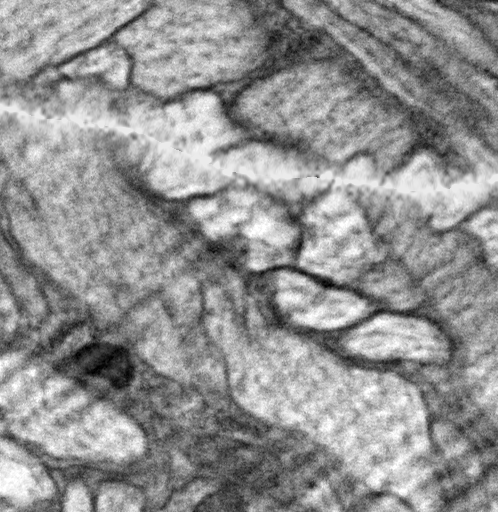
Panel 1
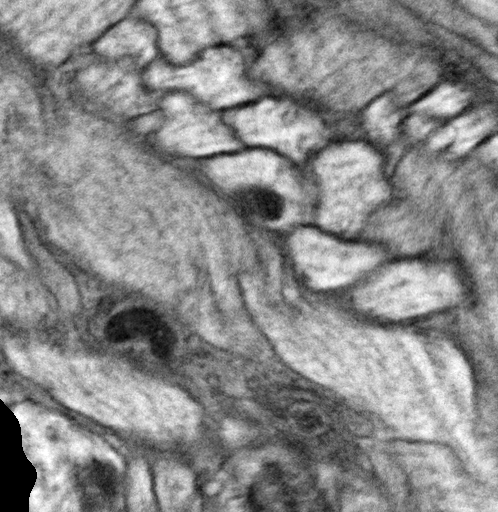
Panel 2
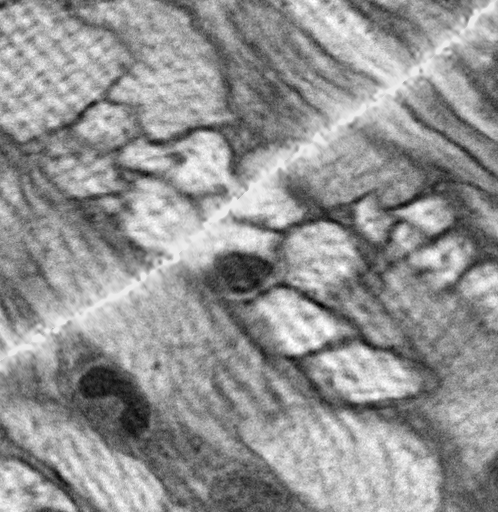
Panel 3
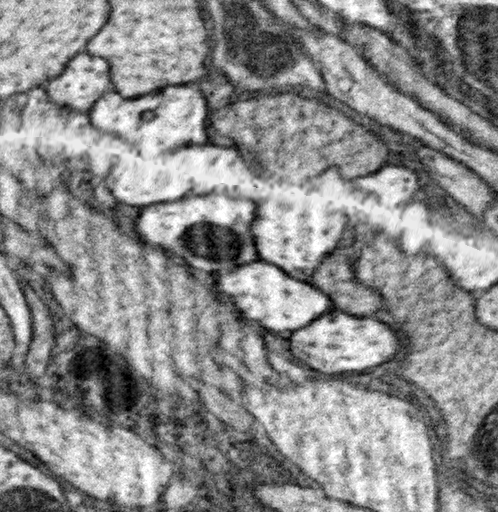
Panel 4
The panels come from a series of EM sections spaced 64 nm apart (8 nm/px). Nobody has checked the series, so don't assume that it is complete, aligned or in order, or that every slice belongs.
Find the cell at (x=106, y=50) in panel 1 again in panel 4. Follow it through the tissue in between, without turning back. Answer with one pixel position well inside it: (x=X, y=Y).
(x=81, y=87)

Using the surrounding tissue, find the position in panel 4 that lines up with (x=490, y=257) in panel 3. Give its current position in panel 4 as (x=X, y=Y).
(x=456, y=218)

